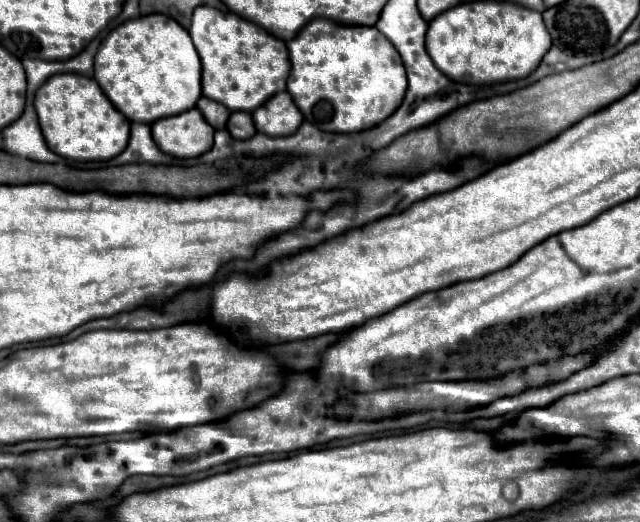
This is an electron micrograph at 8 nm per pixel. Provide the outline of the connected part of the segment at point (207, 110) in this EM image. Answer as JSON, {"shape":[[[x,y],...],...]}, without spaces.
{"shape":[[[201,98],[197,102],[197,108],[201,110],[203,118],[215,128],[215,130],[223,130],[227,120],[229,120],[229,114],[227,108],[223,108],[223,104],[215,104],[213,100],[207,100],[207,98]]]}

